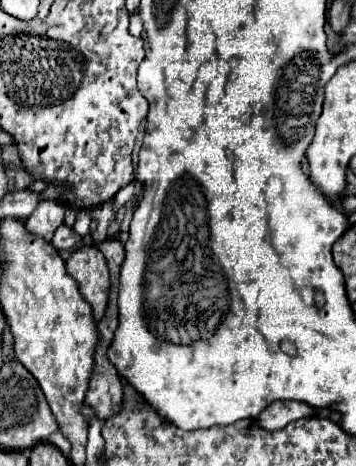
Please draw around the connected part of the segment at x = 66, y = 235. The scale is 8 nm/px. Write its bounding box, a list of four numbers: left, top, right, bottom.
[51,225,81,251]

